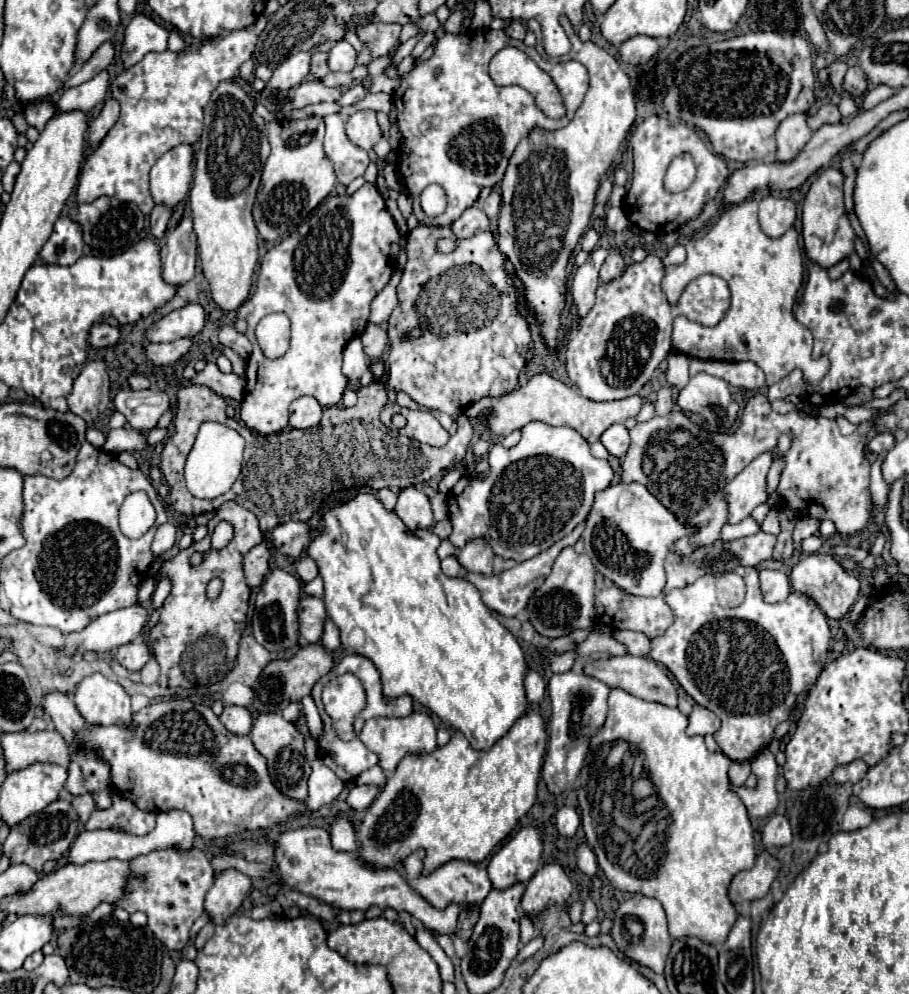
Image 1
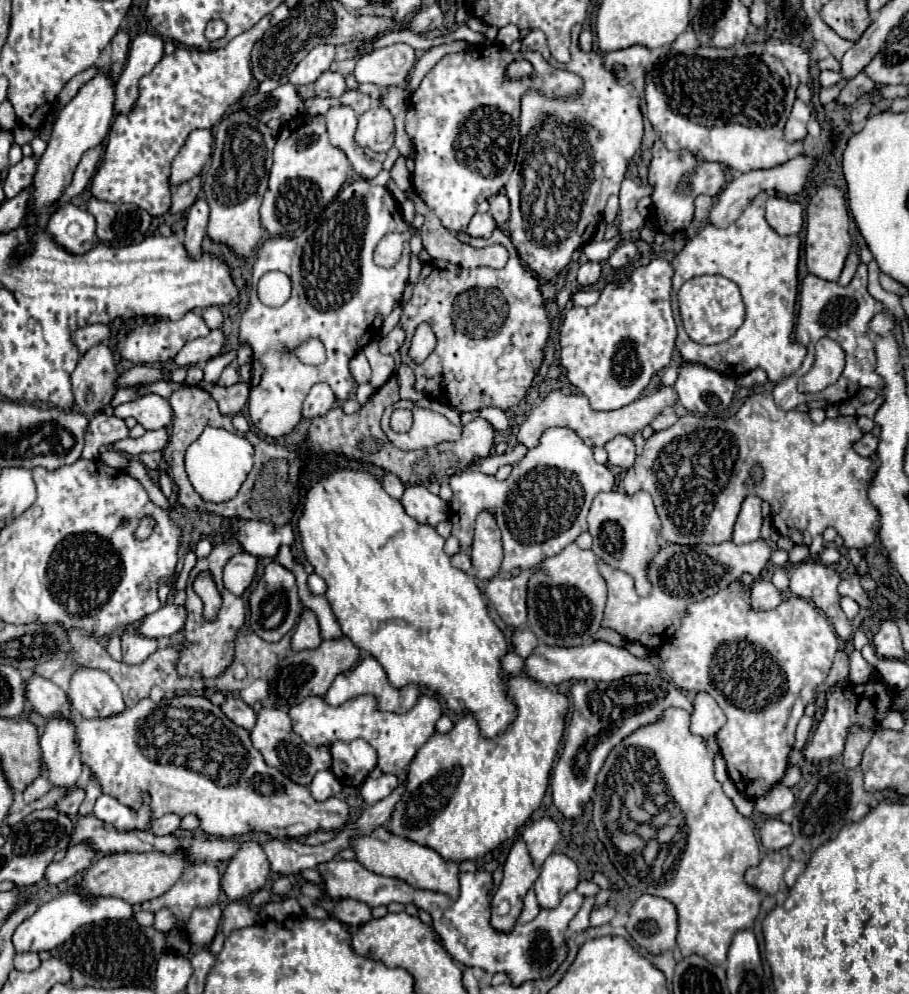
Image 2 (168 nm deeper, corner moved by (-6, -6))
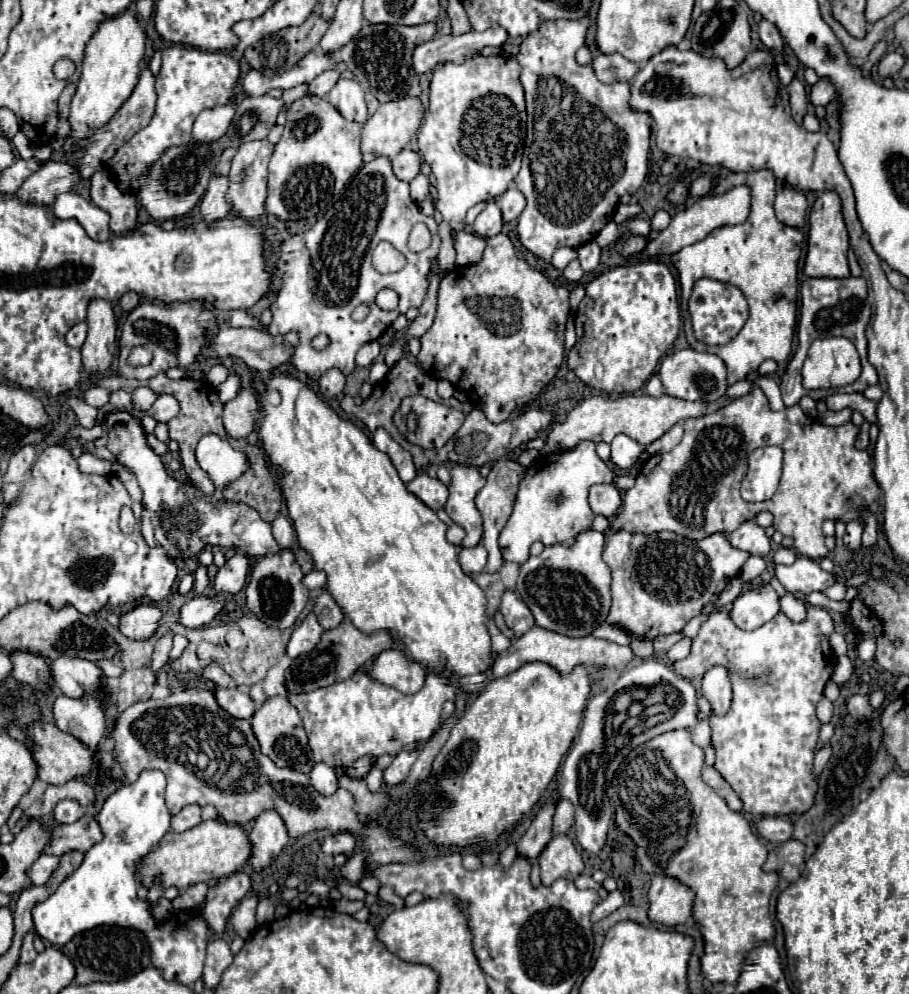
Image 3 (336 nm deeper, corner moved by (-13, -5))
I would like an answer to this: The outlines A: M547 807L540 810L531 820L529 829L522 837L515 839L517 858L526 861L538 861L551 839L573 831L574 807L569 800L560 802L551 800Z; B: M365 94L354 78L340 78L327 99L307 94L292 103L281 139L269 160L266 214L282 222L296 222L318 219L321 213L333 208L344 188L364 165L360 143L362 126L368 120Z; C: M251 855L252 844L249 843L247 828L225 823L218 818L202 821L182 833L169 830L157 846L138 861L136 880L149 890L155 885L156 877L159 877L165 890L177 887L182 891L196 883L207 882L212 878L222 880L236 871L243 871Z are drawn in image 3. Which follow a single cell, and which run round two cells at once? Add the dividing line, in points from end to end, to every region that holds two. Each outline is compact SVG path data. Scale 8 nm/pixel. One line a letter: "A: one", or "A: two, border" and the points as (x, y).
A: two, border (555, 801), (551, 819), (552, 837)
B: two, border (327, 99), (345, 119), (354, 121), (361, 126)
C: one

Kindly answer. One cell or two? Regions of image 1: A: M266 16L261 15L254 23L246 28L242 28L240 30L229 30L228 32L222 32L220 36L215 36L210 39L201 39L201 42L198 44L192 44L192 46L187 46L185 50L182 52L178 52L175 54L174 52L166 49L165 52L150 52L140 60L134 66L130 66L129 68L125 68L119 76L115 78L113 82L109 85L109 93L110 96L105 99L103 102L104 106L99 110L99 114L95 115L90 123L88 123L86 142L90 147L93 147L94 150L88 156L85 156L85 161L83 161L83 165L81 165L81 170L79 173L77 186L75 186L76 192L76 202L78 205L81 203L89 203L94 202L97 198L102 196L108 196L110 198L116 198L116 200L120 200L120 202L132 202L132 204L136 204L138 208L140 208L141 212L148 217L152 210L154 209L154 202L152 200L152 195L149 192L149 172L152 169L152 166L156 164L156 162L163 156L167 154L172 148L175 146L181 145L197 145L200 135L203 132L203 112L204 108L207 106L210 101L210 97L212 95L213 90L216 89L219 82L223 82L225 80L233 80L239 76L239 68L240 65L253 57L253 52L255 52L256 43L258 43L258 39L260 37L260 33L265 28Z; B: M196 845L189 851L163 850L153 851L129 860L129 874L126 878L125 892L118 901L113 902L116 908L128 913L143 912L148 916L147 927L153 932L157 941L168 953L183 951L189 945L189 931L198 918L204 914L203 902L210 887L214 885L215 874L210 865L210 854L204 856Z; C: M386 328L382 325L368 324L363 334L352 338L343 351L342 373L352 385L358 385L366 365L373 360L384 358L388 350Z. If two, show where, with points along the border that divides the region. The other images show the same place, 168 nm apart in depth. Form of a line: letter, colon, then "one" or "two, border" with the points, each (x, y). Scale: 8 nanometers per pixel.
A: two, border (110, 96), (120, 106), (118, 117), (94, 148)
B: one
C: two, border (359, 336), (363, 352), (371, 360)

